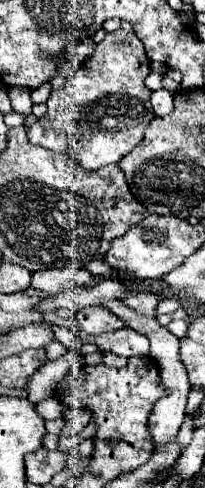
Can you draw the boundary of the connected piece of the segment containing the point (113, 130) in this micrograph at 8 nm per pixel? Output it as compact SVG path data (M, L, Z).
M123 29L107 33L105 39L95 47L93 55L65 79L65 85L51 92L46 102L45 117L26 129L29 142L57 153L65 153L71 159L69 163L75 163L87 171L95 171L109 163L119 163L127 151L143 141L143 131L155 117L151 111L151 89L145 87L145 77L151 73L149 65L151 63L145 55L143 43L135 33L125 33Z

